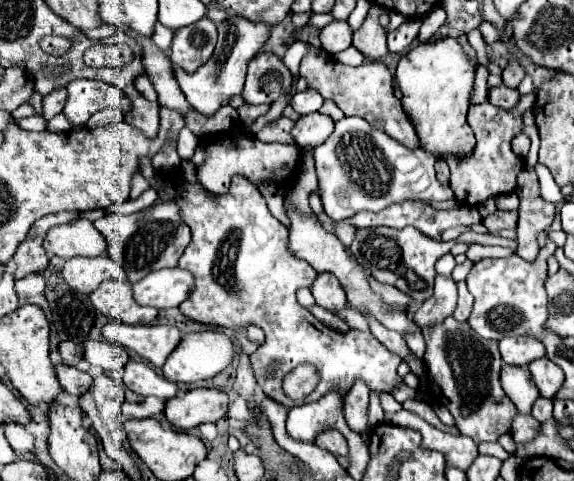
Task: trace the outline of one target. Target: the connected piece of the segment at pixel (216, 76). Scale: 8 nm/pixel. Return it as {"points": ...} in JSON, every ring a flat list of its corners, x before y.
{"points":[[229,16,229,20,219,24,219,42,215,46,213,56,193,74,187,74,179,68,175,68,175,78,183,90,183,94,187,96,189,104,205,114,205,116,213,116,221,106,229,104,229,100,233,96,239,96,243,92,243,84,245,84,245,72,247,72,247,60,251,60,259,48,265,44,265,40,269,38,271,26,267,24,259,24,259,22,249,22,245,18,239,16]]}

